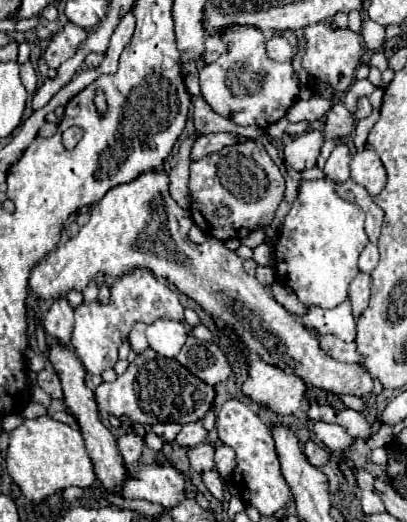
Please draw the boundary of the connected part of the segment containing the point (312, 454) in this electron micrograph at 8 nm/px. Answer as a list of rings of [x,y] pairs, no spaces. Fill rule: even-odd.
[[[307,440],[307,442],[303,444],[303,454],[307,456],[309,464],[313,464],[313,466],[317,466],[317,468],[321,468],[321,466],[327,462],[327,458],[329,458],[329,452],[323,450],[323,448],[321,448],[317,442],[313,442],[313,440]]]

